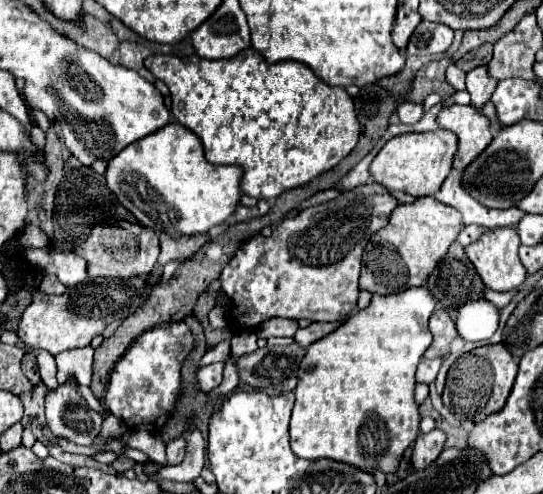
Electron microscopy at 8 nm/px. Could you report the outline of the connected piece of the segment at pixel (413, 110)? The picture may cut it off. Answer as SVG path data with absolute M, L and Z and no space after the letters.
M403 102L403 104L399 104L397 114L399 114L399 120L401 120L403 124L415 124L415 122L419 122L419 118L423 116L423 104Z

